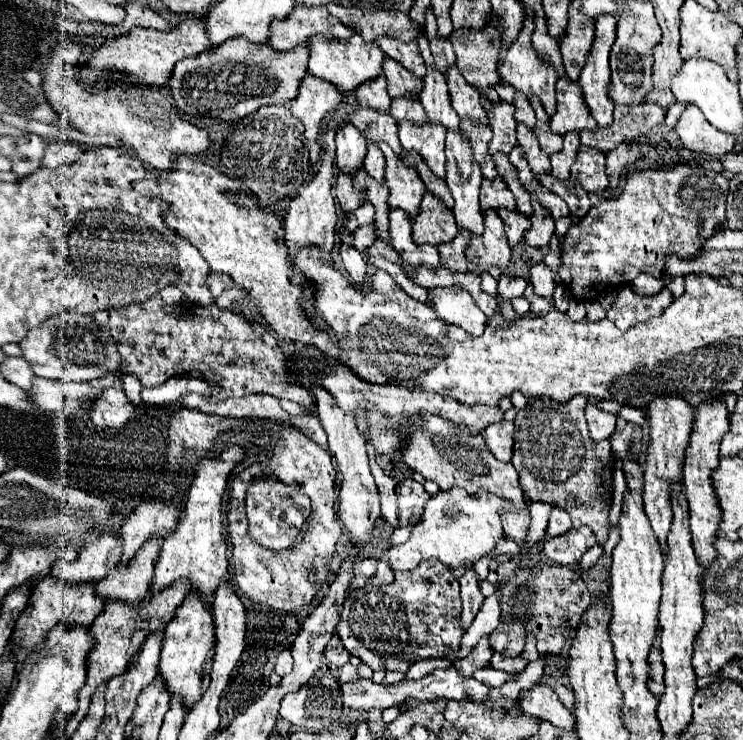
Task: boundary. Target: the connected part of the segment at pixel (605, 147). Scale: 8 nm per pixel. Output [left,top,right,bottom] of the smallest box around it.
[580,105,666,151]

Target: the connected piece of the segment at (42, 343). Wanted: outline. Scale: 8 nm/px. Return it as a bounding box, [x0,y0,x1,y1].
[20,311,120,381]

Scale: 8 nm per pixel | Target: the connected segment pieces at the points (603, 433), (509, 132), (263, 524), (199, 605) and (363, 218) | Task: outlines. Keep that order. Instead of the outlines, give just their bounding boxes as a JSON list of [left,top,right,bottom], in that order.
[[586,403,616,441],[482,95,516,153],[246,475,310,549],[158,591,214,713],[346,203,374,231]]

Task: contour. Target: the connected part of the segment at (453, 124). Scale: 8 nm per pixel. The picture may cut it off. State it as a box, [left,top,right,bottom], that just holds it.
[416,31,460,129]

